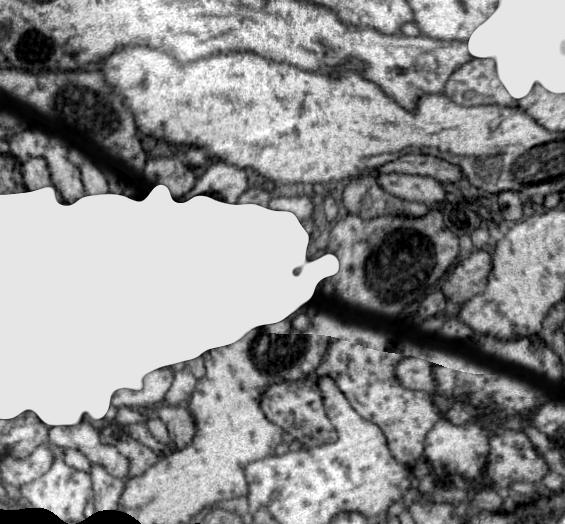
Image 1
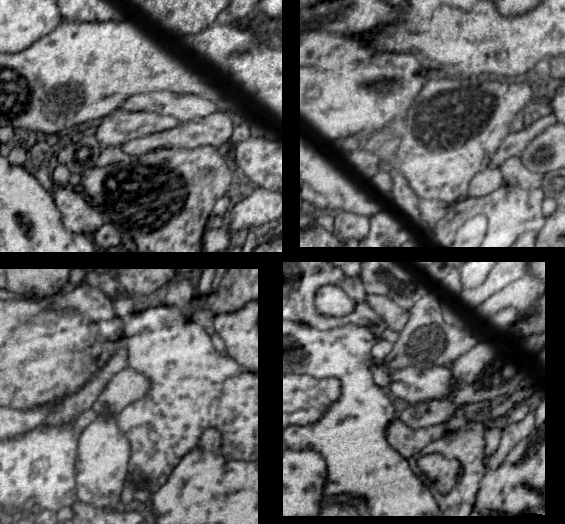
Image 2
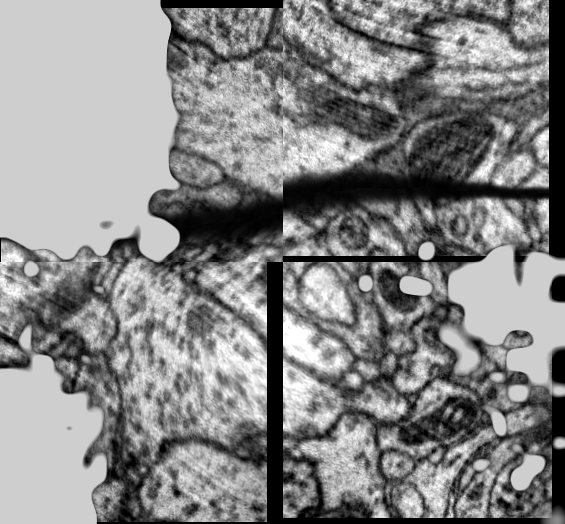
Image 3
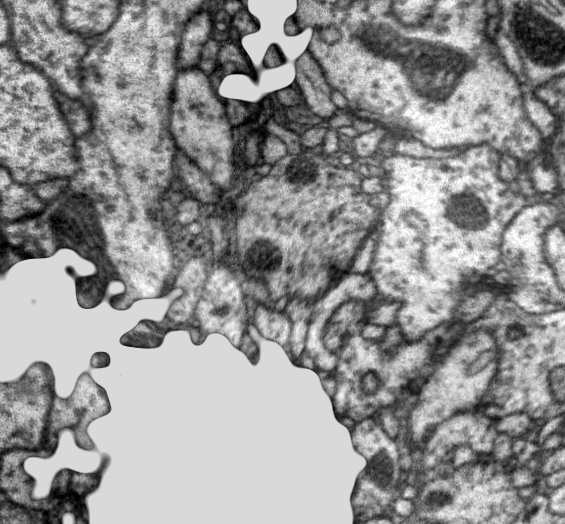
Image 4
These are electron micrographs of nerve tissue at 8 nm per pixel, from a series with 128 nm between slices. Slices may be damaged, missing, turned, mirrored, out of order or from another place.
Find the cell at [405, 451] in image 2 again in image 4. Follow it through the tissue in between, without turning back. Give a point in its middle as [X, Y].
[470, 427]

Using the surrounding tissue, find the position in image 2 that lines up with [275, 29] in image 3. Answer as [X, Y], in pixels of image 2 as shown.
[230, 1]

